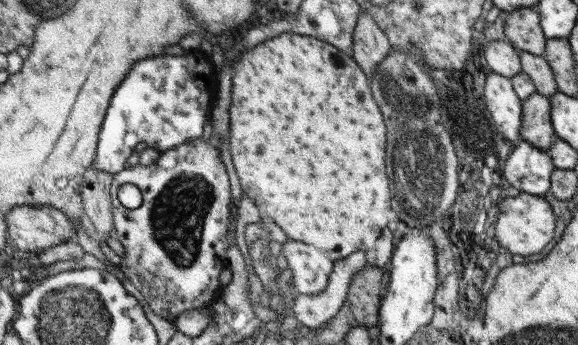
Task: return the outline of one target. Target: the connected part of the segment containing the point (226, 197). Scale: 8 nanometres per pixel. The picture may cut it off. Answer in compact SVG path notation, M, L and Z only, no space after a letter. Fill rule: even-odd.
M207 133L161 153L154 163L136 164L113 174L111 198L114 233L125 249L118 268L144 296L152 311L169 323L184 311L202 309L213 304L221 293L220 273L229 266L230 177L216 145L217 142ZM124 183L136 185L140 189L143 199L140 207L128 209L117 200L116 191Z

